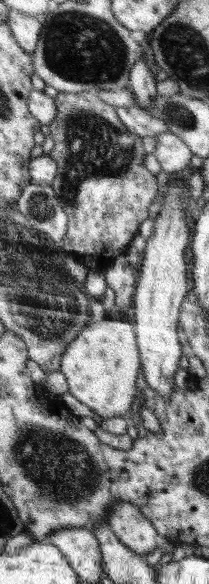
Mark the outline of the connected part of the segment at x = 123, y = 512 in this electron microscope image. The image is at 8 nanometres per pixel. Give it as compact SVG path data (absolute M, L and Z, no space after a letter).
M115 502L113 508L107 512L107 518L117 539L135 555L145 558L158 548L157 530L135 504Z

